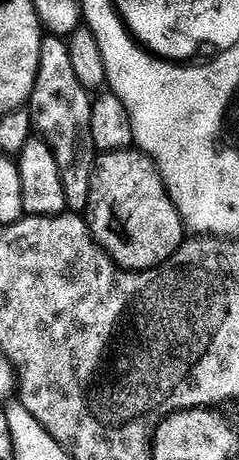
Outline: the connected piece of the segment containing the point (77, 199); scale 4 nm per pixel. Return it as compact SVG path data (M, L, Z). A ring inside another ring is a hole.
M60 37L41 38L38 77L32 90L32 97L28 100L26 107L31 114L35 134L50 145L58 161L68 211L80 213L88 206L88 191L92 187L94 148L90 117L94 99L90 92L79 83L74 73L68 46L69 44Z

